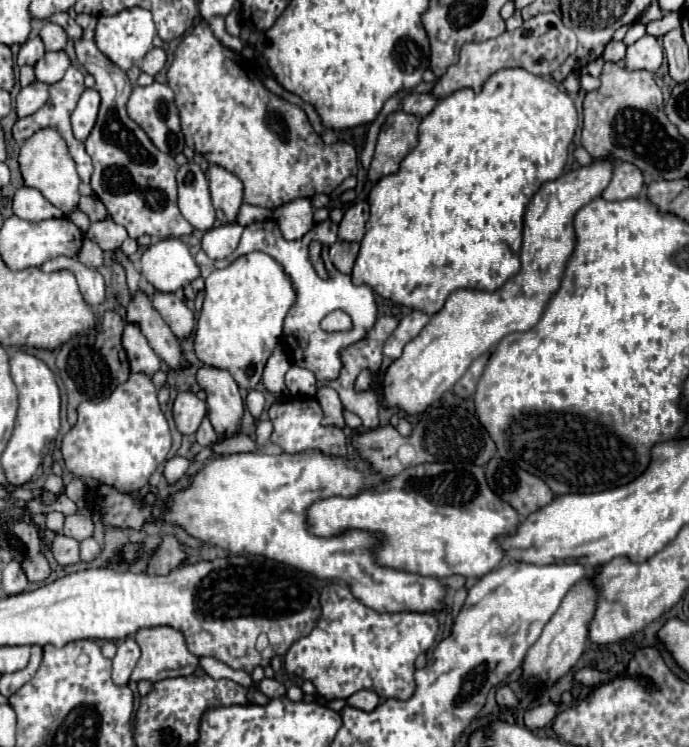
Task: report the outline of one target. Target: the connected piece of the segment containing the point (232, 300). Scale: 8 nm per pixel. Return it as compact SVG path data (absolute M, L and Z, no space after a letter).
M251 252L237 258L205 280L205 302L195 328L195 354L205 366L229 370L239 388L255 390L263 368L279 346L283 320L295 304L295 288L279 262L267 254Z

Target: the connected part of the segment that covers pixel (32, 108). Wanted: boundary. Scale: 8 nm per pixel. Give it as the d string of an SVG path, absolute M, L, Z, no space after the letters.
M33 82L27 88L21 88L21 92L15 98L15 108L17 108L17 116L25 118L33 112L37 112L49 96L49 84L45 82Z

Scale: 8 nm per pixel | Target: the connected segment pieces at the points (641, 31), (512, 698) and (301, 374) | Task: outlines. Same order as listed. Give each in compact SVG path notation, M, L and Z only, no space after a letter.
M633 24L633 26L627 30L623 42L625 42L627 46L631 46L631 44L637 42L641 36L645 36L645 26L643 26L643 24Z
M509 686L497 688L495 698L497 698L497 704L501 704L501 706L515 706L517 704L517 696L513 694L513 690Z
M291 366L285 374L285 384L291 392L291 396L303 394L303 396L315 396L317 392L317 378L311 370L305 370L301 366Z

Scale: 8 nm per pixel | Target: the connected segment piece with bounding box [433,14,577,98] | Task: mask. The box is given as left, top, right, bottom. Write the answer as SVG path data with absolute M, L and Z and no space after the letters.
M537 14L531 20L523 22L523 26L517 28L513 34L505 32L485 42L465 42L465 46L461 48L459 62L455 66L449 66L449 70L439 78L433 88L433 94L437 98L445 98L461 88L481 92L483 82L501 68L525 68L527 72L537 76L551 76L575 50L577 36L561 22L557 14Z

